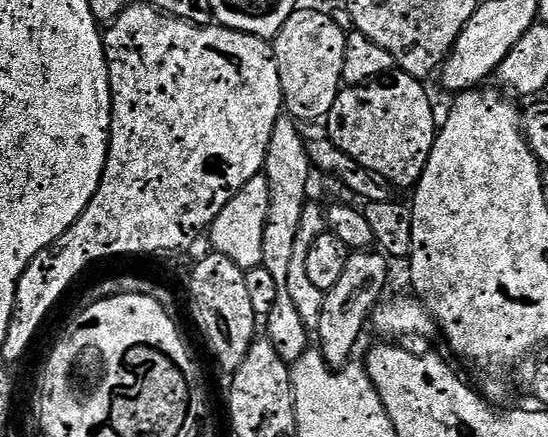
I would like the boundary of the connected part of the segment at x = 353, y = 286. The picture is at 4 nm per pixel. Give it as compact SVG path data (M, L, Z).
M355 251L351 253L340 280L324 295L318 334L320 334L321 344L319 344L319 347L325 357L344 356L355 346L356 335L359 334L360 327L363 324L365 327L372 308L381 299L380 294L383 292L388 280L389 261L383 253L374 252L356 253Z

